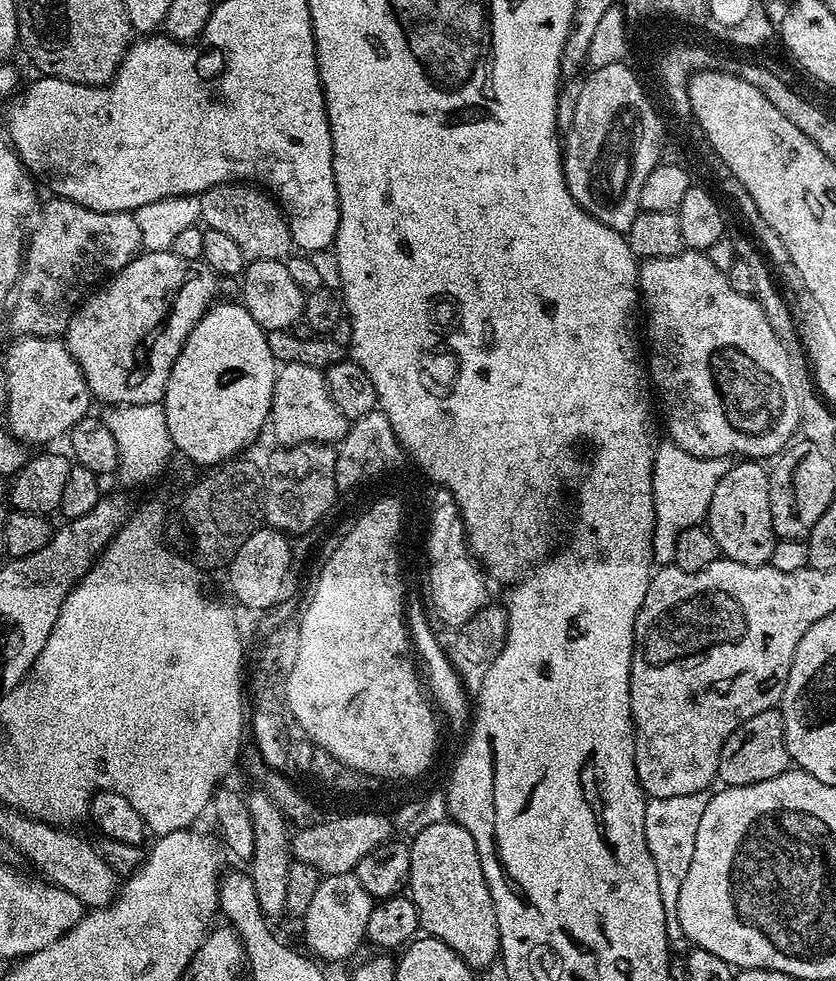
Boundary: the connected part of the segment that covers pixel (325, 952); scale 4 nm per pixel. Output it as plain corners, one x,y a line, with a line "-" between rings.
355,871
324,876
302,918
304,940
309,948
307,951
320,962
344,960
347,956
354,955
359,950
360,943
365,943
373,905
373,897
363,889

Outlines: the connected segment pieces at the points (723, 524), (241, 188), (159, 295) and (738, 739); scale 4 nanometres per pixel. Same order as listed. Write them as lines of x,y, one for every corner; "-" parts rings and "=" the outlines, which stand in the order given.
736,462
722,474
710,498
706,527
721,553
727,559
747,564
766,564
771,561
778,537
770,522
768,497
769,469
760,462
=
225,182
207,188
205,192
199,193
199,197
202,206
200,220
207,227
229,236
242,249
245,261
284,260
293,251
287,215
281,205
259,187
244,182
=
171,250
137,254
121,272
105,279
73,312
68,331
62,336
74,362
78,362
93,397
101,400
104,406
160,404
170,370
180,356
182,346
188,341
192,328
217,299
216,283
218,277
207,264
200,260
178,258
178,254
=
773,710
754,714
754,718
746,718
730,738
722,746
722,754
718,758
716,775
719,783
724,786
740,788
743,784
766,782
775,776
789,771
790,757
786,738
784,737
784,717
779,711

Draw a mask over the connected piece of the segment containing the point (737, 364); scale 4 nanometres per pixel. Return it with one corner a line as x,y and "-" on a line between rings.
685,250
670,258
654,258
643,261
638,268
638,288
642,293
642,308
648,311
648,352
646,348
646,372
650,377
653,389
660,391
660,400
665,404
664,424
668,427
667,439
676,444
686,454
697,456
703,460
728,458
731,452
737,452
740,458
775,457
784,451
786,445
797,435
800,426
800,407
795,386
797,377
792,377
794,363
786,358
786,350
782,350
782,342
778,342
778,334
774,334
774,326
766,318
762,306
749,293
734,290
730,286
727,275
719,272
703,252

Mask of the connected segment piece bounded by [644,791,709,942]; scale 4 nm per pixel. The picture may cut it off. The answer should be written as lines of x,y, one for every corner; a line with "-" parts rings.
707,791
678,794
670,798
654,796
644,806
646,846
650,850
650,858
654,858
658,874
658,890
662,890
662,906
668,911
666,914
668,939
672,942
685,939
675,911
680,887
686,878
686,870
690,870
690,858
694,858
694,838
698,834
698,822
702,822
702,813
706,810
708,798

